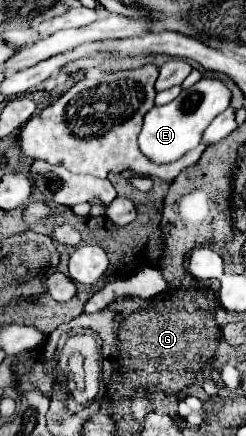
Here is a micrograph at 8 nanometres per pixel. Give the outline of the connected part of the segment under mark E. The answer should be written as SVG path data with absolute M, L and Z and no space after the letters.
M206 76L196 82L192 88L182 90L172 102L164 106L154 106L144 120L142 132L138 136L140 152L150 158L154 164L170 164L182 158L186 152L200 144L202 132L208 124L228 108L230 104L230 90L214 76Z

